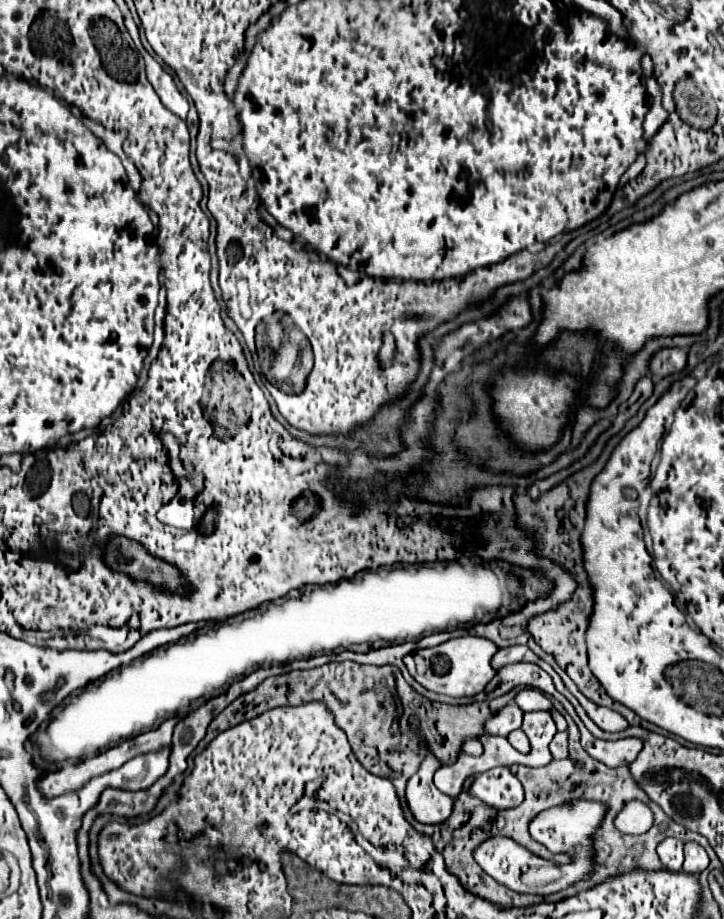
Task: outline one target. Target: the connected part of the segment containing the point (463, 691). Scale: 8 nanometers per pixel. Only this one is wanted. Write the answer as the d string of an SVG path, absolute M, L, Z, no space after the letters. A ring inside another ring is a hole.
M466 635L466 637L450 639L438 647L410 653L404 657L404 665L406 665L408 673L428 691L450 695L450 697L474 697L494 677L494 669L490 665L490 659L496 651L498 651L498 647L492 641L488 641L484 637ZM416 657L420 657L420 663Z

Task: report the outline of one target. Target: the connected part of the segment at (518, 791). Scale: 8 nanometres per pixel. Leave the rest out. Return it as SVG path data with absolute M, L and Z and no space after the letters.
M496 767L480 773L469 793L496 809L514 808L524 800L523 786L508 767Z

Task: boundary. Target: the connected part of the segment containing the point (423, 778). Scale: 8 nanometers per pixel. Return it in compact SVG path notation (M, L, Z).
M426 755L422 759L422 765L414 777L410 777L406 787L406 803L418 823L426 825L438 825L444 823L454 809L454 797L444 795L436 789L432 775L438 769L438 761L434 757Z

